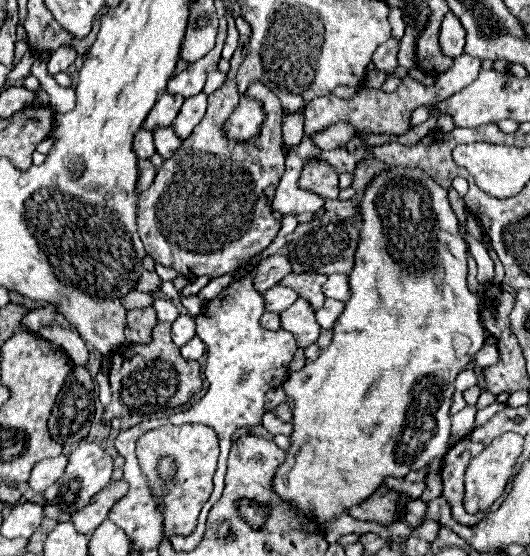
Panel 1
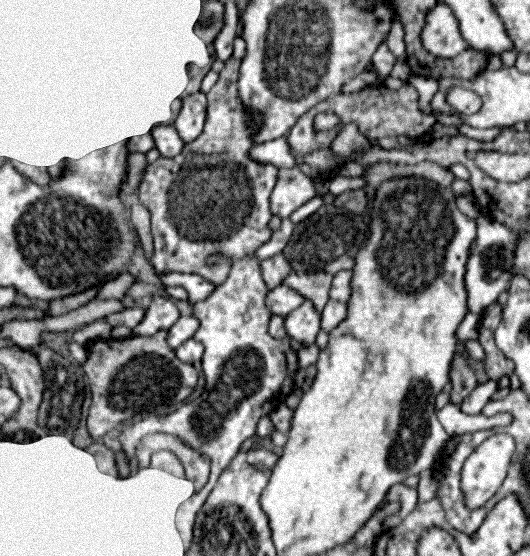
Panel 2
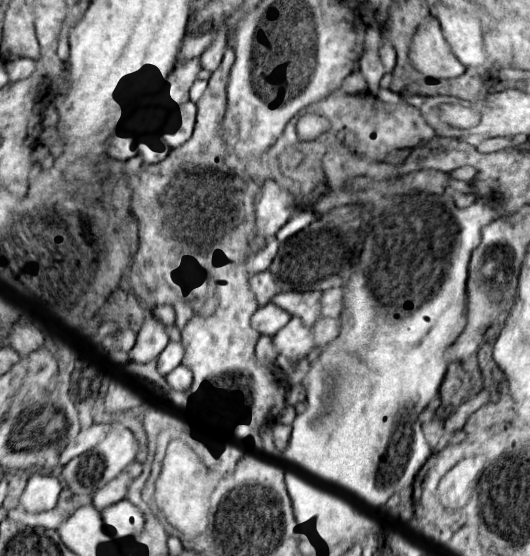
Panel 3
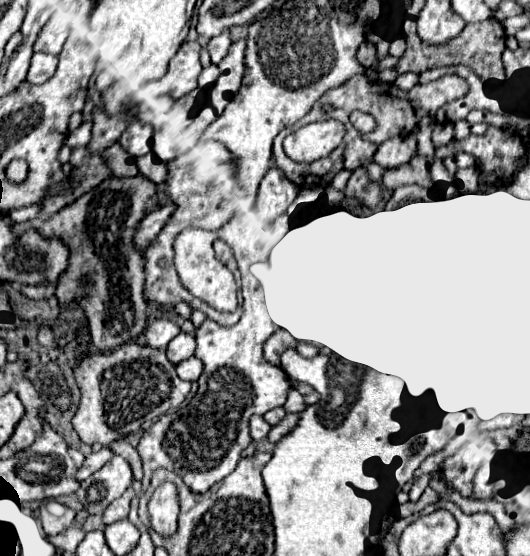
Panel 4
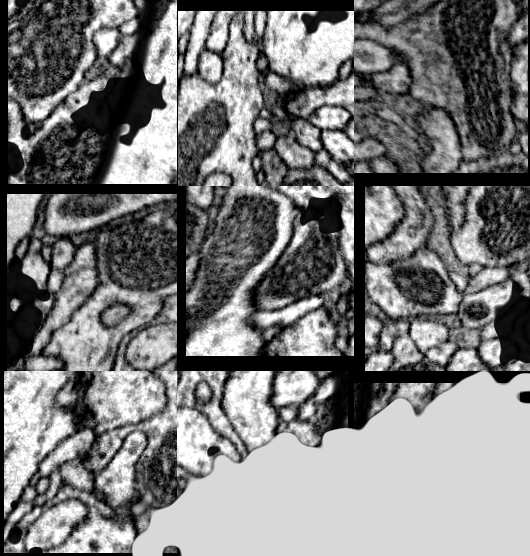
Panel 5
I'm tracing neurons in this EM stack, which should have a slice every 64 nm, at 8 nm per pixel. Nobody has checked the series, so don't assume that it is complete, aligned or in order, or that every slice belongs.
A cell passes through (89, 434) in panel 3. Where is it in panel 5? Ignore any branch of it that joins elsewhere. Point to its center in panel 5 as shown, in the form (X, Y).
(490, 277)

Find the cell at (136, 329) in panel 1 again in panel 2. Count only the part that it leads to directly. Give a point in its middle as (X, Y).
(131, 318)

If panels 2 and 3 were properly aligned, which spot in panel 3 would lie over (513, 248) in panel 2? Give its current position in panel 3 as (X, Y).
(517, 246)

